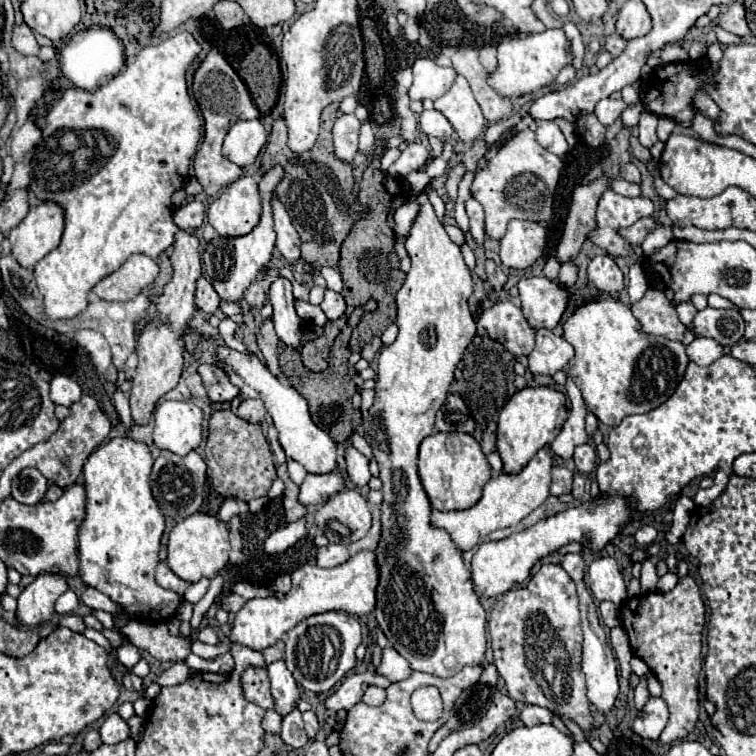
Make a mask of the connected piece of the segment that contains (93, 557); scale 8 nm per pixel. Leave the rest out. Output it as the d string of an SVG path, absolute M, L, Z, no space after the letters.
M114 437L114 439L108 439L106 443L102 443L102 445L98 445L92 453L90 453L90 457L88 457L88 461L86 461L86 465L84 465L84 485L86 485L86 519L84 519L84 523L82 523L82 527L80 527L80 547L78 547L78 555L80 555L80 577L82 577L82 581L86 583L86 585L90 585L90 587L94 587L94 589L98 589L98 591L102 591L104 595L108 595L112 601L118 601L126 611L128 611L128 615L133 615L136 620L139 621L139 617L141 621L151 620L154 622L161 622L160 613L175 613L178 609L178 605L180 605L180 601L182 601L182 597L178 595L178 593L174 593L174 591L168 591L168 589L162 589L156 581L154 581L154 569L156 569L156 565L158 565L158 551L160 551L160 539L162 539L162 533L164 533L164 515L160 513L160 509L158 509L158 505L156 505L156 501L154 501L154 497L152 497L152 491L150 491L150 471L152 471L152 463L154 463L154 459L152 459L152 455L150 455L150 449L148 449L148 445L146 443L142 443L142 441L134 441L134 439L130 439L130 437Z

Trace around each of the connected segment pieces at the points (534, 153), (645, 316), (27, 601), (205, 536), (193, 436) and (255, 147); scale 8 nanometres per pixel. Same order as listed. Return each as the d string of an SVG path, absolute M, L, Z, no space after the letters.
M524 129L512 135L512 141L506 141L498 151L492 153L492 157L488 159L486 167L480 169L474 175L472 181L472 197L484 207L486 213L486 235L492 239L500 239L504 237L506 225L512 219L528 219L528 221L536 221L536 223L550 223L552 219L552 203L554 203L554 189L558 185L560 179L560 171L562 171L562 159L556 157L554 153L548 153L542 145L538 145L534 131Z
M648 289L646 295L632 305L634 317L642 323L642 329L652 335L662 335L672 341L682 341L686 327L676 315L676 307L668 303L664 291Z
M42 573L24 587L18 597L16 619L26 627L40 627L54 617L56 599L68 589L66 579L58 573Z
M194 513L186 517L184 521L178 521L170 535L168 535L168 567L184 581L196 583L202 577L216 577L224 565L228 563L228 553L230 553L230 539L228 539L228 529L226 525L206 513Z
M164 401L154 413L154 443L176 455L188 455L202 441L202 409L190 401Z
M258 119L238 121L228 131L222 153L224 153L224 157L228 157L232 163L236 163L240 167L252 165L254 159L258 157L260 149L266 143L266 137L268 137L268 133Z

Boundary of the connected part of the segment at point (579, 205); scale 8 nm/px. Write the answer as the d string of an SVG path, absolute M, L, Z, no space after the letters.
M598 177L590 185L580 185L574 189L568 219L564 223L564 233L556 247L556 259L560 263L574 261L584 241L588 239L590 231L596 229L596 205L606 189L608 189L606 177Z

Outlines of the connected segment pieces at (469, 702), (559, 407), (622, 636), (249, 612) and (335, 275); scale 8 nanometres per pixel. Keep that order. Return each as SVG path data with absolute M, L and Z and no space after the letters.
M490 663L480 681L472 687L468 687L456 701L454 709L452 709L452 715L448 719L448 723L444 727L440 727L436 731L436 735L432 737L430 745L428 745L428 753L434 753L436 751L436 745L452 731L458 731L458 729L466 729L466 727L472 727L476 721L480 721L480 717L484 717L484 713L488 713L490 709L490 703L492 703L492 697L494 697L494 691L498 687L498 671L496 671L496 665Z
M524 387L516 391L508 405L500 411L498 419L498 455L502 459L502 471L512 475L518 473L544 445L552 443L560 433L568 417L566 395L554 387Z
M614 627L610 631L610 641L612 641L612 647L614 647L614 653L618 657L618 663L620 663L620 675L624 679L630 679L632 671L630 671L630 657L632 657L632 649L630 649L630 643L628 643L628 635L624 633L622 627Z
M360 551L346 563L332 569L322 569L316 565L300 565L296 571L292 571L292 589L286 595L274 595L264 599L256 597L246 601L246 605L236 613L236 619L230 627L230 635L226 635L222 641L262 651L278 643L288 629L292 629L310 615L326 611L366 615L376 605L376 585L378 585L378 565L374 551Z
M322 267L320 269L320 275L326 279L326 283L328 283L328 287L332 289L332 291L338 291L338 293L342 293L342 277L340 277L340 273L338 273L338 269L334 269L334 267Z

